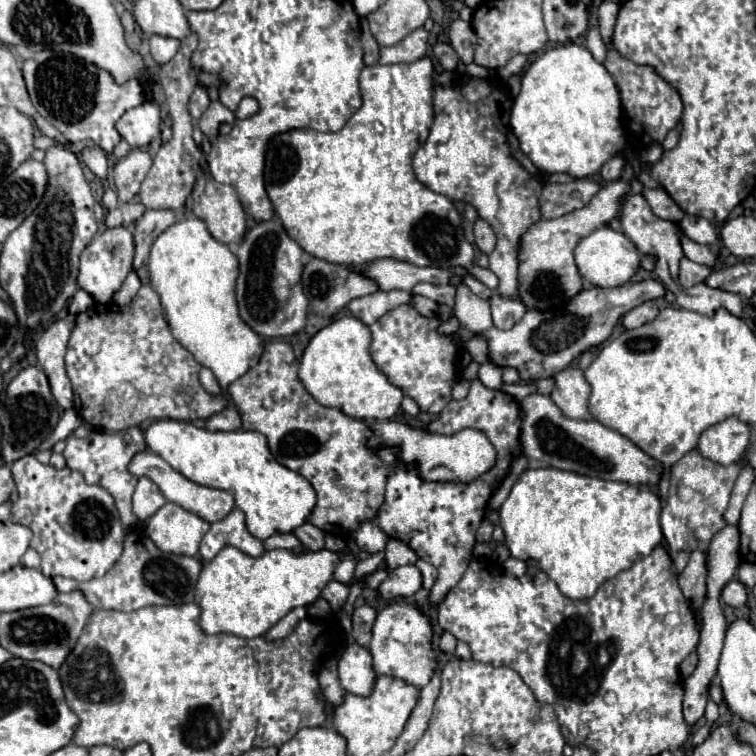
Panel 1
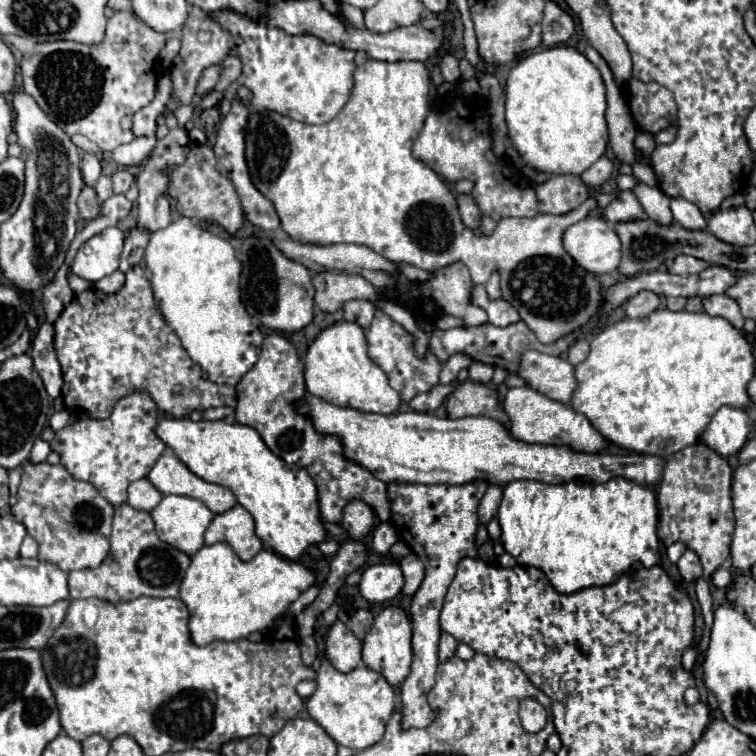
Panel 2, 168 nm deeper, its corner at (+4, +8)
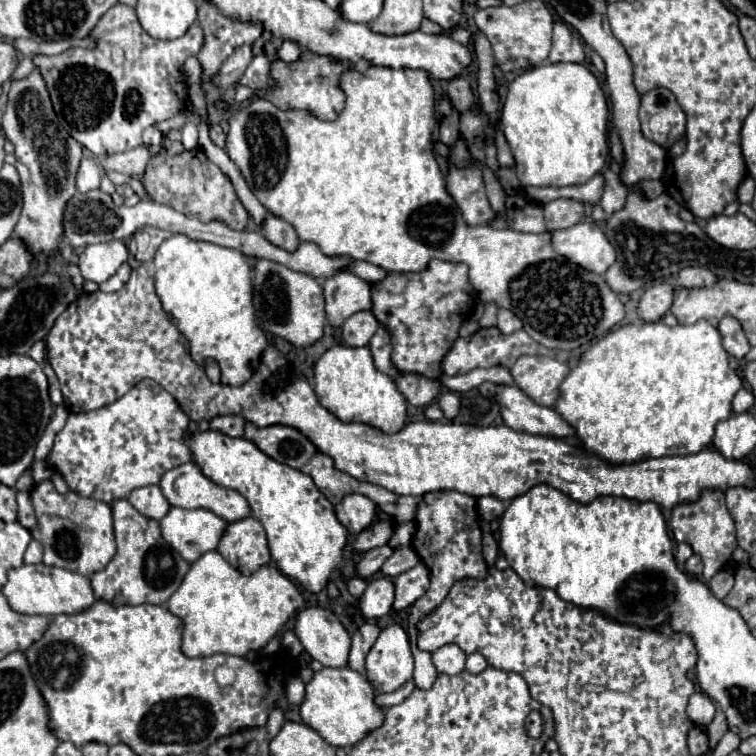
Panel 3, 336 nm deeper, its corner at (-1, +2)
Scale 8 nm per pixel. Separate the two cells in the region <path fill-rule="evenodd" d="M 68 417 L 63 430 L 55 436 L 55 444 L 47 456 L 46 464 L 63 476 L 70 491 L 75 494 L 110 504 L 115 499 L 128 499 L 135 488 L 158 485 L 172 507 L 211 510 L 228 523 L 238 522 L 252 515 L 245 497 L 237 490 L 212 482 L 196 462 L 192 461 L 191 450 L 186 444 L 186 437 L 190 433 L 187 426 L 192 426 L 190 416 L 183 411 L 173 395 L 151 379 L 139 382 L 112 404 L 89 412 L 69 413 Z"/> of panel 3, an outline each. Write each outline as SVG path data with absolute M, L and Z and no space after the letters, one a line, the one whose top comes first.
M146 379L139 382L134 386L134 388L131 388L127 394L121 396L121 398L117 398L117 400L112 402L112 404L107 404L107 406L103 406L103 408L98 408L98 410L90 410L89 412L77 414L69 413L68 417L69 418L67 418L65 426L63 426L63 430L55 436L55 444L53 444L53 448L51 448L49 456L47 456L46 464L48 464L49 468L53 471L56 470L59 472L59 474L63 476L65 482L67 482L67 486L69 486L70 491L75 492L75 494L79 494L79 496L93 498L107 504L115 501L115 499L128 499L128 496L131 495L131 491L135 490L135 488L158 485L165 472L168 472L168 470L171 470L177 466L181 466L183 463L192 461L191 450L189 449L189 445L186 444L186 437L190 433L190 430L187 431L187 426L192 426L190 416L183 411L183 407L179 405L179 402L175 401L173 395L169 394L169 392L164 390L160 384L154 383L151 379Z
M195 461L183 463L181 466L165 472L158 486L172 507L211 510L211 512L218 514L219 518L223 518L228 523L238 522L252 515L251 508L245 497L239 494L237 490L225 488L212 482L210 478L203 474L203 471L197 466Z

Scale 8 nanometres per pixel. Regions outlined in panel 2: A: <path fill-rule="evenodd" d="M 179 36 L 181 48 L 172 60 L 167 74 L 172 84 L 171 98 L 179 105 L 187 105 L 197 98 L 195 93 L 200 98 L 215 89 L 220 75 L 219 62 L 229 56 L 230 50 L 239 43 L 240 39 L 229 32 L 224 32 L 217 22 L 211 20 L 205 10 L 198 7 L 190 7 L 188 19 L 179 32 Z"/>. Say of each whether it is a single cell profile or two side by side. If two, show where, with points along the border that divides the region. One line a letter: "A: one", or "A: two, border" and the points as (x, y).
A: two, border (218, 65), (209, 65), (199, 75), (194, 88), (195, 92)

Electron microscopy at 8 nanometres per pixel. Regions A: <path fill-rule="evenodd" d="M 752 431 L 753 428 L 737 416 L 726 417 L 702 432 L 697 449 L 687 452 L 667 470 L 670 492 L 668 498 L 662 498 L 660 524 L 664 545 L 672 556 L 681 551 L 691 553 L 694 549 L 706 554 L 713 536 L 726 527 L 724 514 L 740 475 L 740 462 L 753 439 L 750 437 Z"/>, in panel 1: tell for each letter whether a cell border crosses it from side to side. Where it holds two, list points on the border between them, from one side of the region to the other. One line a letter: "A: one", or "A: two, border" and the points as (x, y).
A: two, border (697, 448), (702, 455), (714, 463), (723, 465), (739, 463)

